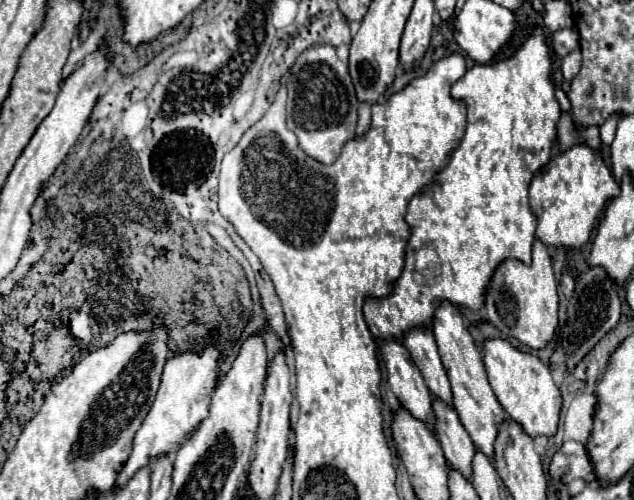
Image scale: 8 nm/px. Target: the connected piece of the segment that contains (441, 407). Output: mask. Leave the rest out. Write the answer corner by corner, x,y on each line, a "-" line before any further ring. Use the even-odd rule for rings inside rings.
433,397
433,415
435,415
435,435
443,447
443,453
455,469
461,469
469,477
469,461
473,461
473,441
465,427
459,421
459,415
453,407
443,403
439,397

